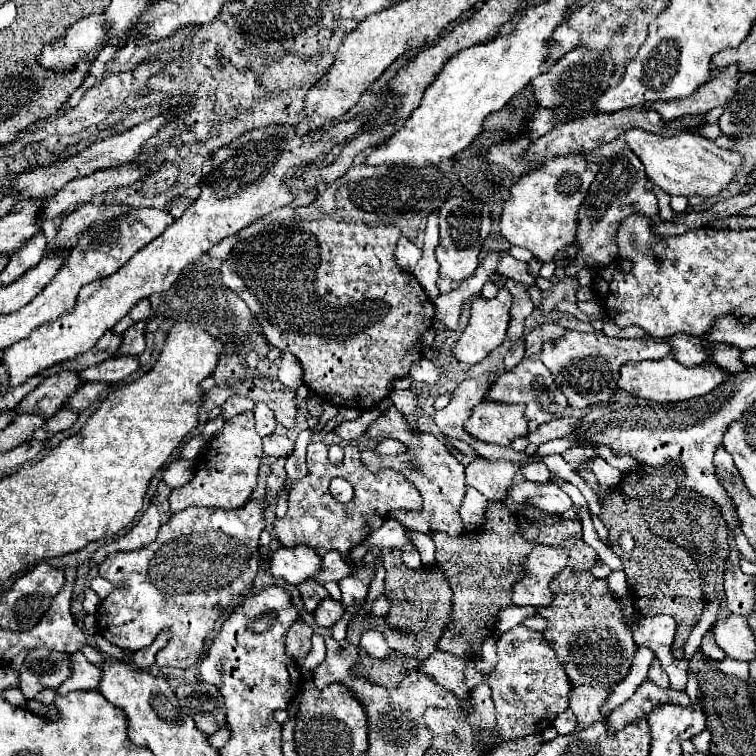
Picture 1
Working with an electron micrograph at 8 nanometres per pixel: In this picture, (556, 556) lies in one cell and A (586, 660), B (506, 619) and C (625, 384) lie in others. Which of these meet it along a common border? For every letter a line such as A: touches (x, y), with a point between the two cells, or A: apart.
A: touches (550, 589)
B: touches (523, 605)
C: apart

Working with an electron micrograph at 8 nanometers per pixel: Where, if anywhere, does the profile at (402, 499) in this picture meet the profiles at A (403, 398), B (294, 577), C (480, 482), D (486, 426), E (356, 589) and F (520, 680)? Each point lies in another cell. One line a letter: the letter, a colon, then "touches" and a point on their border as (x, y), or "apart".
A: apart
B: touches (303, 545)
C: apart
D: apart
E: apart
F: apart

